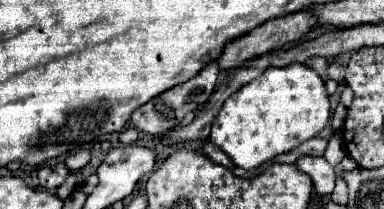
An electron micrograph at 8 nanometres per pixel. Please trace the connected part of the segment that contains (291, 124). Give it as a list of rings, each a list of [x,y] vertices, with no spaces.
[[[306,65],[268,67],[258,79],[232,93],[216,115],[210,141],[218,145],[236,167],[256,169],[280,153],[316,137],[330,121],[330,101],[324,81]]]

